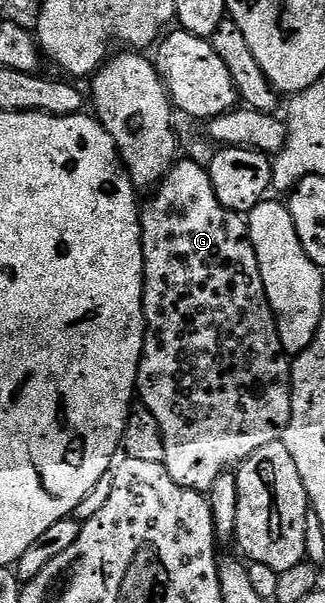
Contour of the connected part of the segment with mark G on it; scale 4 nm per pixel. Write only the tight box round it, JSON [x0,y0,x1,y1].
[137,160,292,492]

